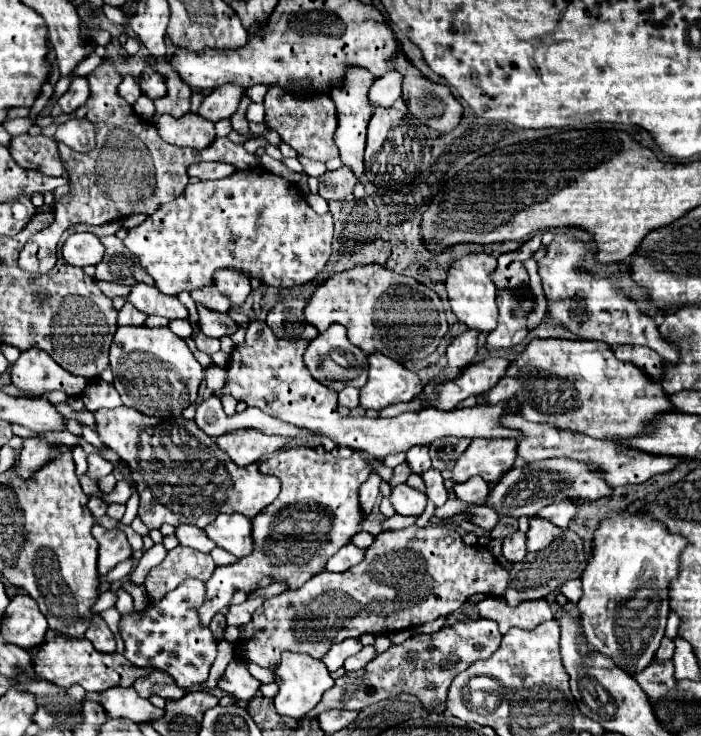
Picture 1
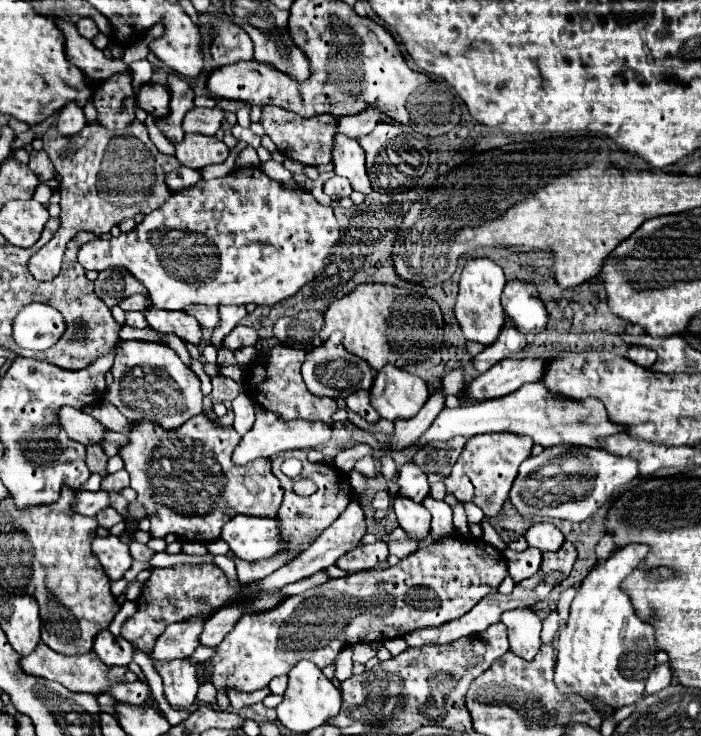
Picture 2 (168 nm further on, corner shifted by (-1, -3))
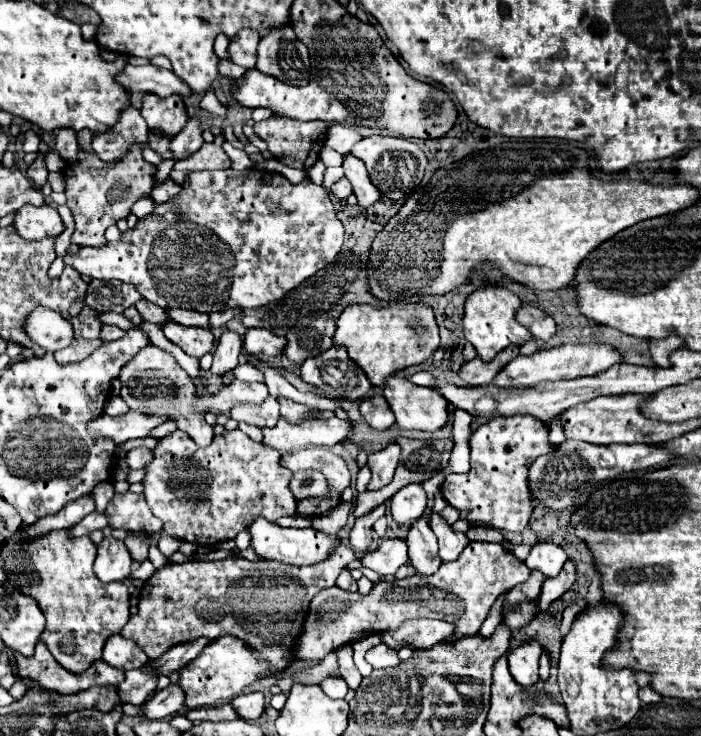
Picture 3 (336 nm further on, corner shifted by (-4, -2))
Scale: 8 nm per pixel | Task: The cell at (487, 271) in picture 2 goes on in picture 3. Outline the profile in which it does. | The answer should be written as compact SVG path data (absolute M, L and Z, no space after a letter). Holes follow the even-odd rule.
M483 284L479 290L467 296L465 300L465 316L463 316L463 328L465 328L465 338L475 346L477 356L485 362L493 360L497 352L503 348L517 344L521 346L531 338L529 330L521 326L515 320L515 310L521 306L521 300L517 294L511 290L499 286L499 284Z

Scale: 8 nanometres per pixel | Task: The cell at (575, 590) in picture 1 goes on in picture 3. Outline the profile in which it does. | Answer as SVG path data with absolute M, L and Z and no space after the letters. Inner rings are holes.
M571 602L571 604L567 604L567 608L563 610L563 620L561 620L561 634L563 636L569 632L575 616L581 612L583 606L585 606L585 602Z

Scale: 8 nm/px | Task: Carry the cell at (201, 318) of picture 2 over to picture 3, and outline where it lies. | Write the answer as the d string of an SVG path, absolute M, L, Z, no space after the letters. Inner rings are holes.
M169 310L169 318L183 326L209 326L209 314L193 310Z

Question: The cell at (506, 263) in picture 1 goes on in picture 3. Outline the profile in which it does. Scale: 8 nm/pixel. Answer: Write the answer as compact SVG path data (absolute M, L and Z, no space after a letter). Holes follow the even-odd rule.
M527 302L517 310L517 322L523 324L533 334L533 338L539 338L543 342L555 334L555 320L549 318L541 308Z

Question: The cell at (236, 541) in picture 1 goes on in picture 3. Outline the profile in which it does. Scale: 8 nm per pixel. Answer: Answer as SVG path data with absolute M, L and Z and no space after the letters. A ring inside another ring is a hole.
M263 516L253 520L253 524L249 524L247 532L251 536L251 548L255 550L255 554L259 558L279 560L279 562L295 564L295 566L323 562L329 556L329 550L335 548L335 544L339 542L337 536L327 536L327 534L321 534L313 528L283 528L283 526L277 526L273 522L265 520Z

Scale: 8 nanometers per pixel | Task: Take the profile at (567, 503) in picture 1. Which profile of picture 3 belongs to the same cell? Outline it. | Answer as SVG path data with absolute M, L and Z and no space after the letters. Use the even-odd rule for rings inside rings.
M537 542L535 546L531 546L531 552L529 552L525 564L529 568L541 570L547 578L551 578L551 576L559 574L565 560L567 560L567 554L565 554L565 548L561 544Z

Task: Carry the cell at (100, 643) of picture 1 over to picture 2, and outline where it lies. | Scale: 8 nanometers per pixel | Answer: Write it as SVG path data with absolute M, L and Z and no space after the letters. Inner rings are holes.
M110 631L98 633L98 639L94 639L94 651L110 667L128 667L134 657L134 647L126 639L112 635Z

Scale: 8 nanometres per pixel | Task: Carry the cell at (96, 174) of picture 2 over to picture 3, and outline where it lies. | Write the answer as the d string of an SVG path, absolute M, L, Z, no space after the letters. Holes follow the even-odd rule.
M133 144L133 148L129 148L125 154L125 160L117 160L117 164L101 162L95 152L85 152L81 148L79 152L81 160L77 160L77 164L67 162L69 168L63 172L67 206L75 218L75 232L71 234L71 242L81 246L103 246L107 242L103 236L105 230L117 220L127 218L139 198L151 196L151 190L157 184L157 166L145 162L139 144Z

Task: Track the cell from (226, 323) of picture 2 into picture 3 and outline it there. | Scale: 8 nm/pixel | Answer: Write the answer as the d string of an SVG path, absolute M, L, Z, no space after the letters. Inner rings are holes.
M225 328L225 332L217 338L217 344L215 344L215 350L213 350L211 372L221 376L223 372L235 368L239 352L241 352L241 336L237 332Z

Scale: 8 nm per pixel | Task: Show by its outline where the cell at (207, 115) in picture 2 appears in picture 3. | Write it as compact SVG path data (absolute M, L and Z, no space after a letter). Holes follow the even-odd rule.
M193 116L189 118L187 126L171 140L171 150L173 150L173 158L185 158L189 154L193 154L195 150L199 150L203 144L203 130L201 130L201 118Z

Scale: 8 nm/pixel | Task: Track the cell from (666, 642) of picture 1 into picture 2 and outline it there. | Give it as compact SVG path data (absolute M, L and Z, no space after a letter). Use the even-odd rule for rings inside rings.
M664 663L664 665L658 665L652 669L650 677L646 679L646 689L644 693L646 695L652 695L652 693L658 693L662 691L666 685L672 683L672 673L670 673L670 665Z

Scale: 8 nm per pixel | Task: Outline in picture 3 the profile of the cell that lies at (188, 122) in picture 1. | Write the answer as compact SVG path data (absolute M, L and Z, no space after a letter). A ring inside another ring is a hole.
M203 144L193 156L185 156L185 160L175 162L175 170L223 170L229 168L231 160L221 146Z

